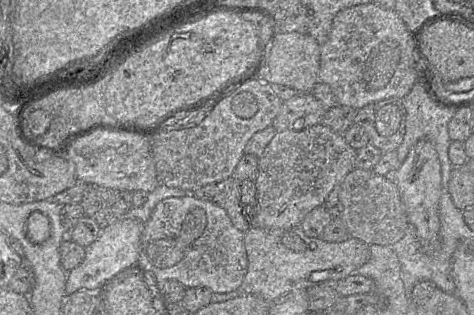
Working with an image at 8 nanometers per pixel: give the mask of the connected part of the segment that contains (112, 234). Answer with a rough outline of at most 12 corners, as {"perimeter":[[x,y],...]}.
{"perimeter":[[117,218],[67,273],[66,294],[96,293],[139,260],[144,223]]}

